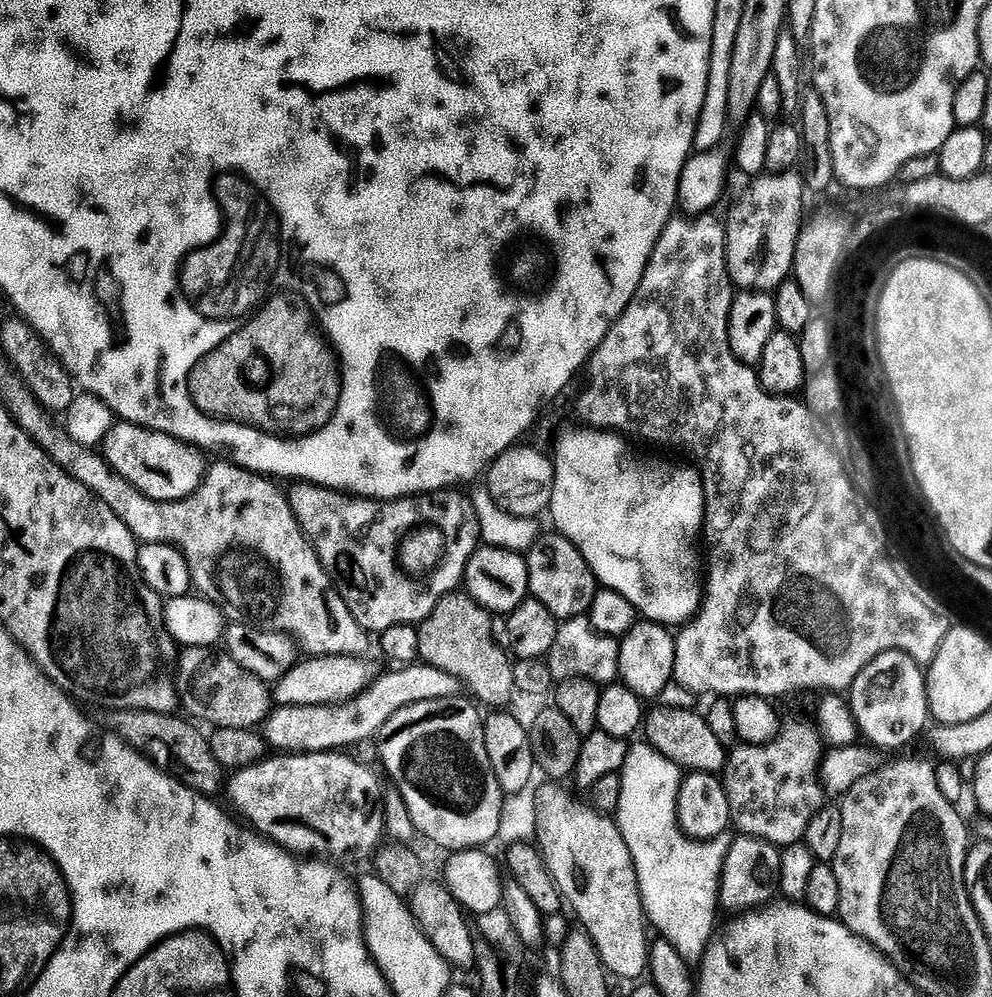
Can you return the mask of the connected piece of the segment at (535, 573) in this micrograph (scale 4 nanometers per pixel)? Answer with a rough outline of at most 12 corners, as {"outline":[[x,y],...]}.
{"outline":[[559,534],[526,553],[528,591],[563,622],[590,610],[598,581]]}

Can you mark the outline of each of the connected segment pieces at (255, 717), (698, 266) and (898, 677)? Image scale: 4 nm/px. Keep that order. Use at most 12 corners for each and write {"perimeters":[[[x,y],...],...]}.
{"perimeters":[[[212,650],[179,693],[193,721],[259,729],[274,711],[269,685]],[[714,214],[668,221],[643,279],[646,288],[722,304],[736,290]],[[883,652],[850,705],[873,749],[904,748],[930,724],[925,669]]]}

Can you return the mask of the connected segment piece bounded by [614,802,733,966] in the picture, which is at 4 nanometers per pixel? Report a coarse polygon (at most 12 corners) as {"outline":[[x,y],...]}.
{"outline":[[620,802],[647,923],[699,965],[733,837]]}

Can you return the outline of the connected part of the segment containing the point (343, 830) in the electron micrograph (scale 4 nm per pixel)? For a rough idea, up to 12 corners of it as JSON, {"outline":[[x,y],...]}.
{"outline":[[269,755],[227,781],[243,819],[293,854],[371,857],[386,836],[370,769]]}

